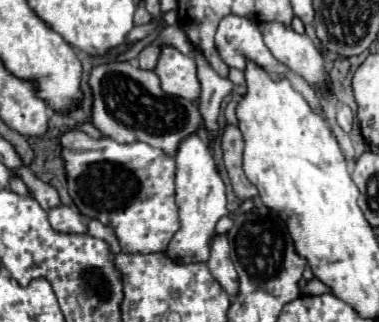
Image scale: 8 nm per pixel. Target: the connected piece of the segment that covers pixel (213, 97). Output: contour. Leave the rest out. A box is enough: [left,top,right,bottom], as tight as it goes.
[193,49,245,137]

